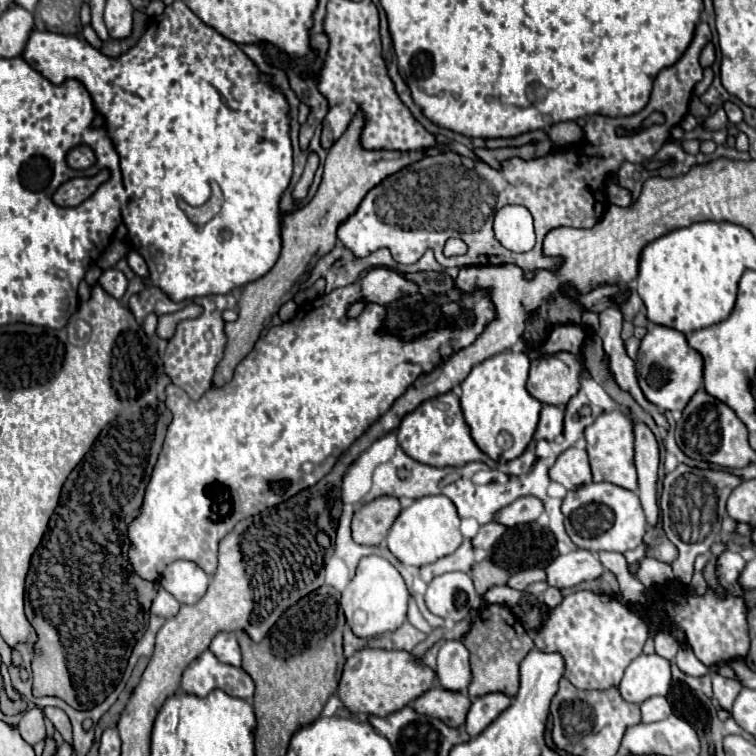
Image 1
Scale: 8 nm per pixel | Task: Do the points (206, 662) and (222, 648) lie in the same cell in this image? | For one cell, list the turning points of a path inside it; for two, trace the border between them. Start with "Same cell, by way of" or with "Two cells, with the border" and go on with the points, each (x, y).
Two cells, with the border (208, 650), (212, 651), (213, 655), (215, 655), (215, 657), (217, 657), (217, 659), (220, 662), (225, 662), (227, 665), (242, 668)

